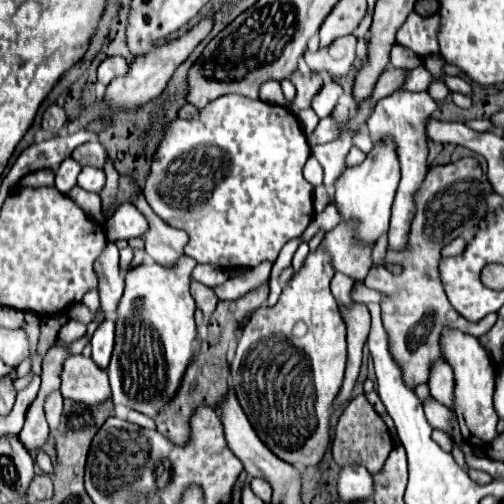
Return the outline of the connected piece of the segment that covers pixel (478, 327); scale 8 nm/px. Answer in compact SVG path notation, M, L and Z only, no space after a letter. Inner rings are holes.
M458 315L456 321L454 321L454 327L460 327L460 331L464 331L464 333L468 333L468 335L476 335L476 337L480 337L480 335L484 335L494 323L496 323L496 315L484 317L484 319L480 319L478 323L470 323L470 321L466 321L464 317Z

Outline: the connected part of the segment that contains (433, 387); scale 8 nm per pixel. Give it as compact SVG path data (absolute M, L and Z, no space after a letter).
M436 361L436 365L432 365L432 373L428 377L428 389L430 395L444 403L446 407L452 409L452 389L454 389L454 377L452 377L452 369L448 363L444 361Z

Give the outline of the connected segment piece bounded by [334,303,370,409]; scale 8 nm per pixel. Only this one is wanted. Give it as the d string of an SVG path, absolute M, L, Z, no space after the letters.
M352 303L348 309L340 307L340 315L346 323L346 333L348 333L348 363L346 363L346 375L344 375L344 385L334 401L334 409L350 399L352 387L356 383L358 371L360 371L360 361L362 361L362 347L370 331L370 313L364 303Z

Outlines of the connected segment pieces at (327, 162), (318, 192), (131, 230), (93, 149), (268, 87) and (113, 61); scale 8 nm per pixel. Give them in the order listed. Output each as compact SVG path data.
M340 133L336 141L330 141L326 145L312 147L312 155L320 161L324 169L324 185L332 187L332 183L340 177L344 165L344 153L348 153L352 147L350 133Z
M324 185L314 188L313 199L314 210L316 213L321 213L332 200L327 194Z
M122 203L104 225L104 233L110 241L116 239L128 241L130 237L142 237L146 229L148 229L148 221L132 203Z
M88 141L80 145L80 149L72 151L72 159L80 165L92 165L92 167L104 167L106 161L106 149L98 141Z
M268 81L260 87L260 99L262 101L268 101L268 103L278 103L278 105L284 105L284 95L282 95L282 89L280 89L280 83L278 81Z
M106 57L98 67L98 81L108 85L114 77L120 77L128 71L128 63L124 57Z

